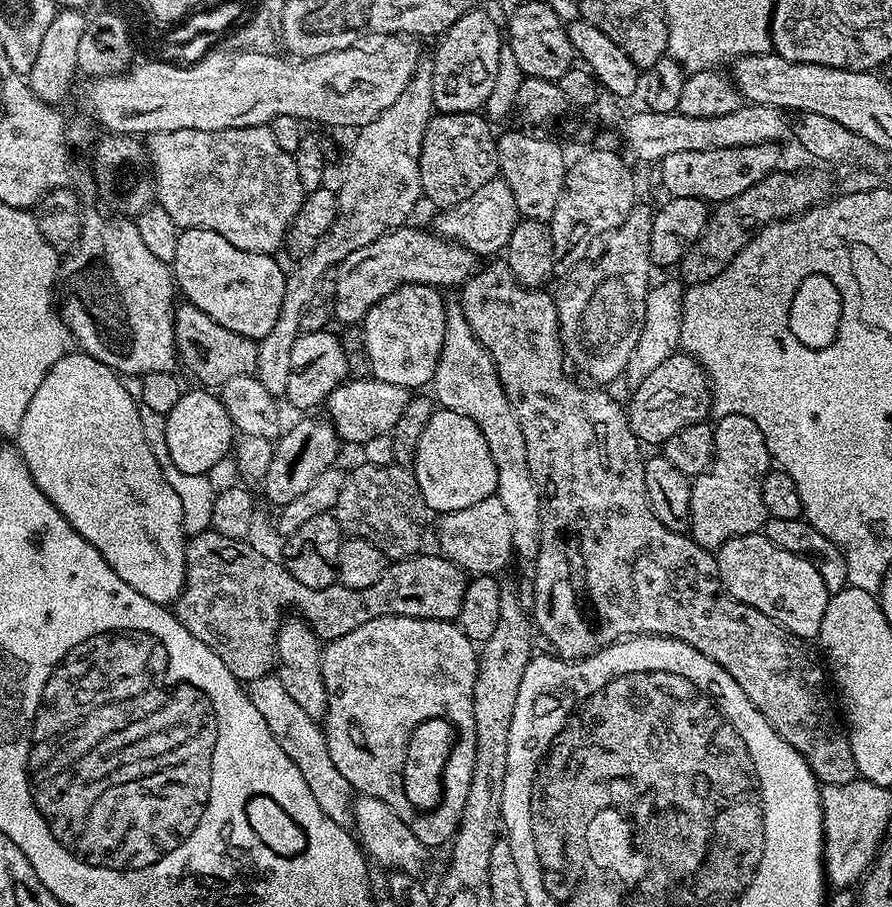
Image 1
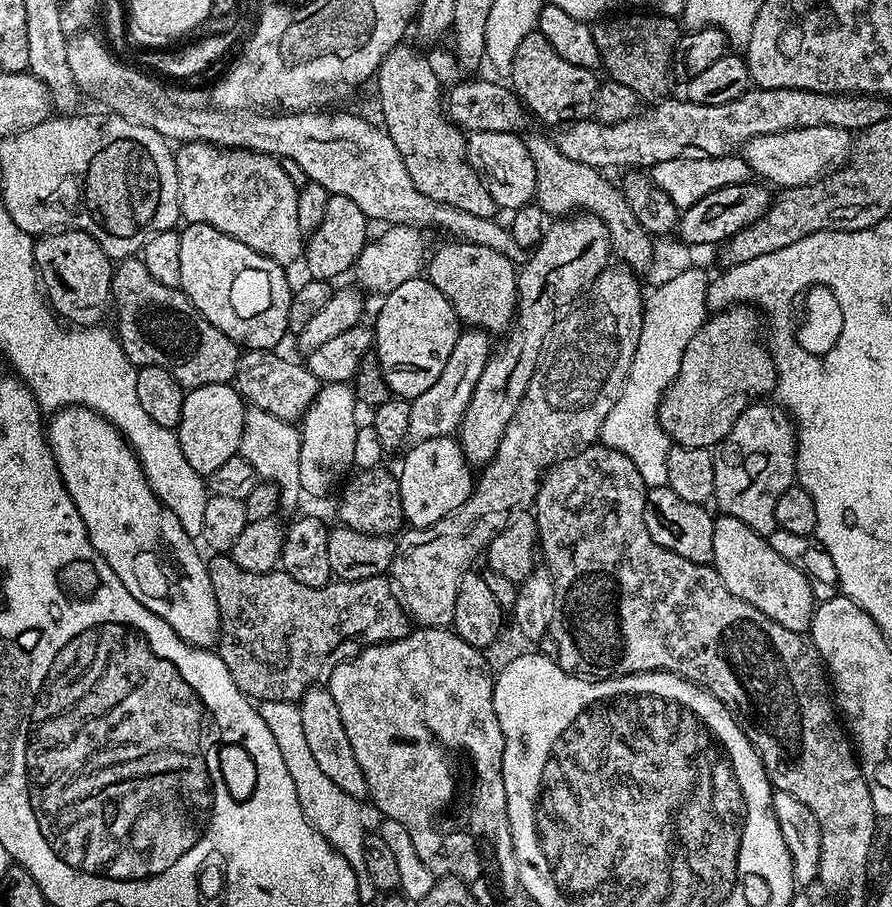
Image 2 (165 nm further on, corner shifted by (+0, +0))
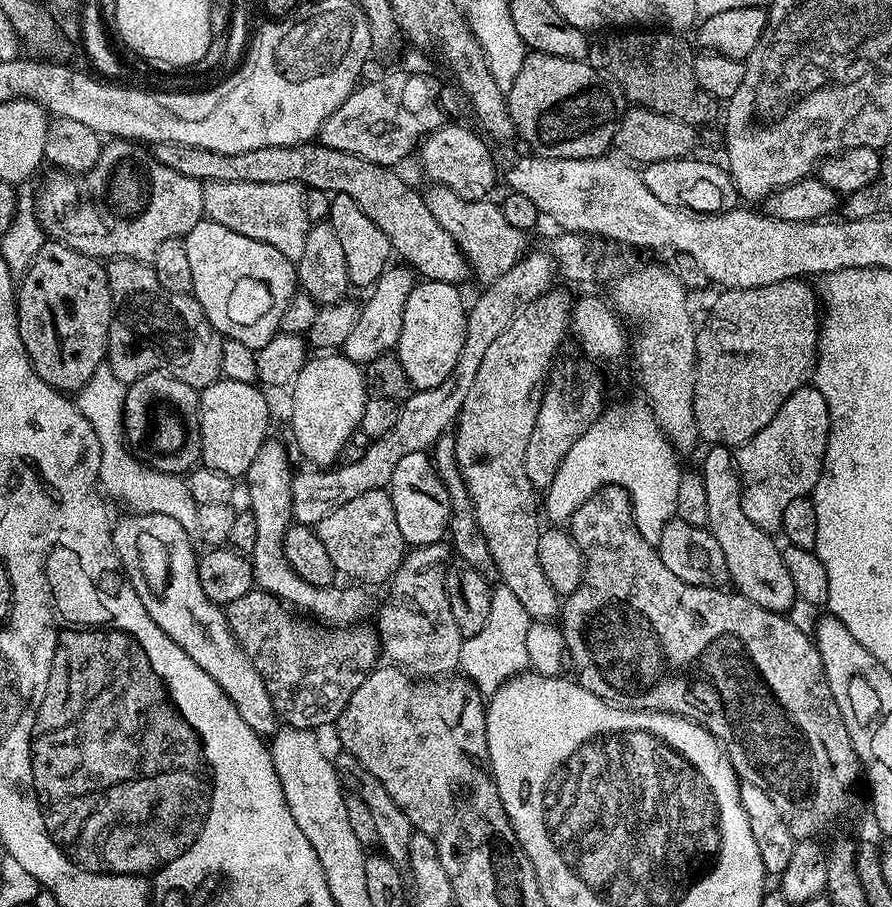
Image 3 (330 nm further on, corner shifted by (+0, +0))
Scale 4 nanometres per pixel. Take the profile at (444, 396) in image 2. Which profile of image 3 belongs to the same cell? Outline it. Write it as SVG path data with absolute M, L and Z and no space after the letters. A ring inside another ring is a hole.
M547 251L544 252L530 252L521 256L506 274L487 285L483 289L484 293L473 304L471 301L467 309L466 342L462 342L462 354L458 354L458 362L454 362L450 378L446 378L446 382L438 382L438 386L433 388L413 391L412 397L400 404L398 422L394 422L394 427L386 430L386 434L375 437L362 458L327 470L297 471L293 475L292 519L295 523L314 526L322 522L326 514L350 502L350 498L358 498L358 494L366 494L366 490L388 488L398 462L402 462L406 454L431 449L436 439L455 425L456 417L462 410L462 402L466 402L466 394L470 394L470 386L478 375L478 366L482 366L482 358L494 343L494 338L498 338L498 334L502 334L510 326L521 308L553 287L552 279L557 279L558 264Z

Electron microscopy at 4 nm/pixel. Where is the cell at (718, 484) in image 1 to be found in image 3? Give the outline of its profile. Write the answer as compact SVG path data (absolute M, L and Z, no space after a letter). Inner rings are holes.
M815 386L794 390L786 402L770 418L770 422L754 438L735 449L736 471L740 473L742 511L754 526L769 534L780 532L786 506L814 490L822 474L828 432L832 428L826 398Z

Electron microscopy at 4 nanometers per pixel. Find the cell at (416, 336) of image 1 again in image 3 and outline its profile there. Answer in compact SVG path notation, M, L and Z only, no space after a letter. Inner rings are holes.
M421 279L410 290L410 298L406 298L406 308L402 310L402 334L398 334L394 354L402 362L402 370L406 370L406 378L410 378L413 389L433 388L438 382L446 382L450 378L450 370L454 370L454 362L458 362L458 354L462 354L462 342L466 342L466 300L460 297L456 284L447 284L441 280Z

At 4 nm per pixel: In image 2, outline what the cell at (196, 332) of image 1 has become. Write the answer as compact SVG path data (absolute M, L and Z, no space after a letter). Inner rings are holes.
M125 258L115 265L111 299L114 304L116 300L116 338L137 369L162 366L185 390L235 381L241 349L195 308L185 292L154 282L143 259Z

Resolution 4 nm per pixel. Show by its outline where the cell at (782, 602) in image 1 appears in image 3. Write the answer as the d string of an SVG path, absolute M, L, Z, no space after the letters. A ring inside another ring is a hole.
M712 446L707 449L704 461L698 466L698 473L704 480L706 488L707 513L709 515L707 529L714 538L718 538L718 546L722 546L722 558L726 558L726 570L731 587L746 597L750 602L762 606L768 612L787 613L798 597L794 590L794 581L790 578L790 570L786 570L786 562L781 545L776 545L771 535L764 532L742 511L742 494L740 493L740 473L736 471L736 461L731 448Z

